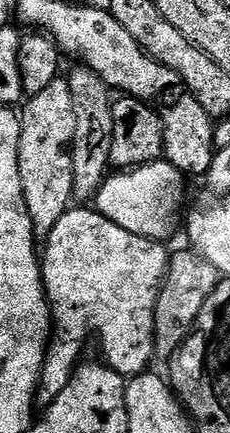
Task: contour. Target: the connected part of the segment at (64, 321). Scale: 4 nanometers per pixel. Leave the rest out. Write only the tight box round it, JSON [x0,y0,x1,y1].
[38,208,169,404]

